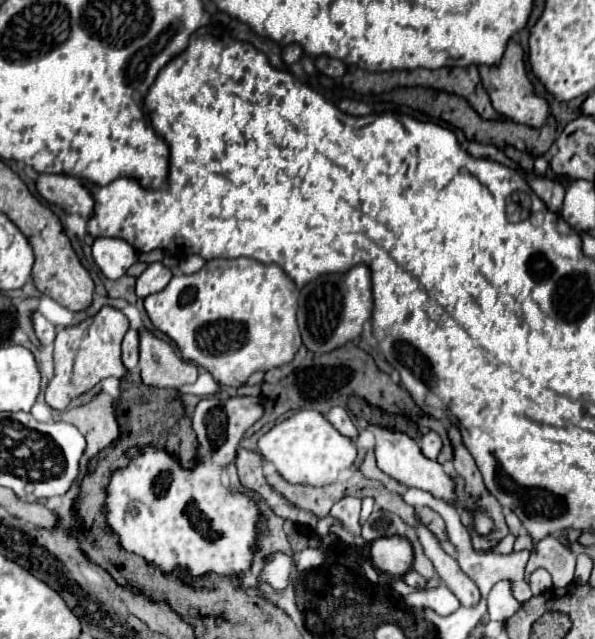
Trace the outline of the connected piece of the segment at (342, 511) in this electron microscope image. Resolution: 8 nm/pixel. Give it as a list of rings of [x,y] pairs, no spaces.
[[[343,497],[331,507],[331,517],[345,523],[345,529],[351,535],[361,535],[359,513],[361,513],[361,499],[359,497]]]

